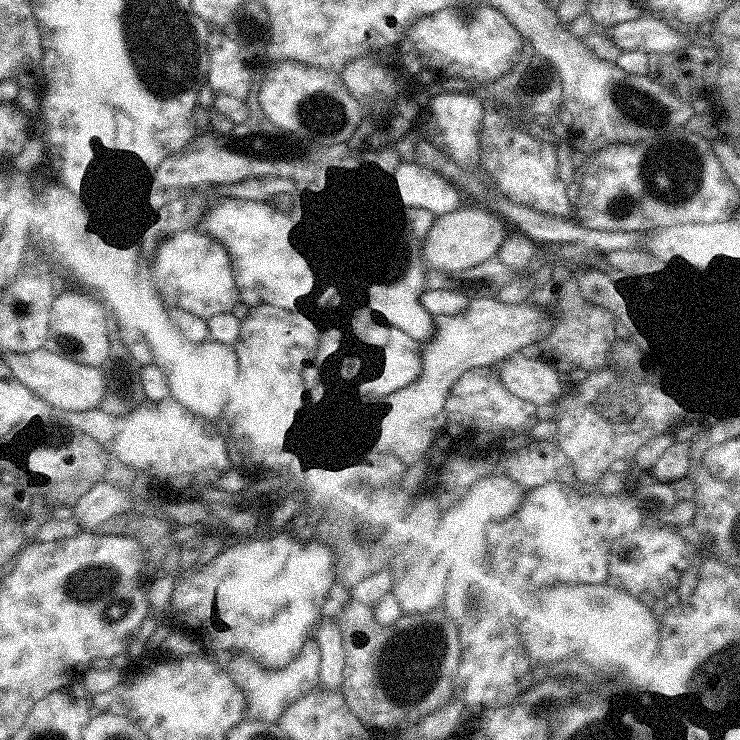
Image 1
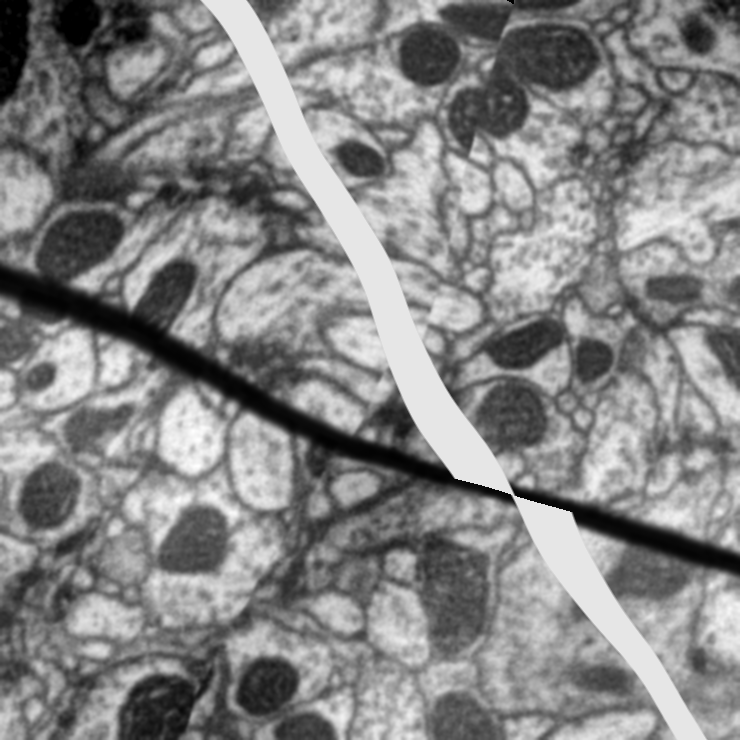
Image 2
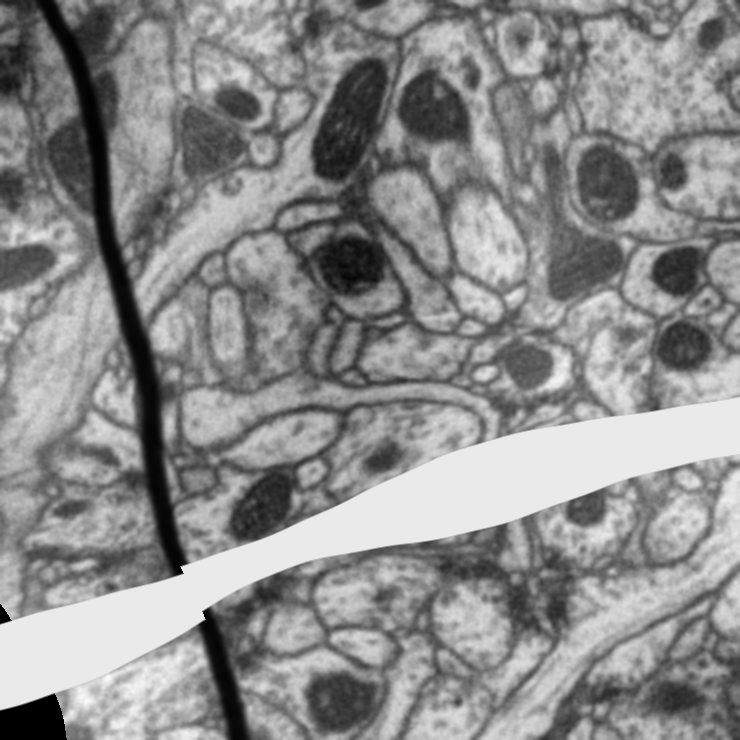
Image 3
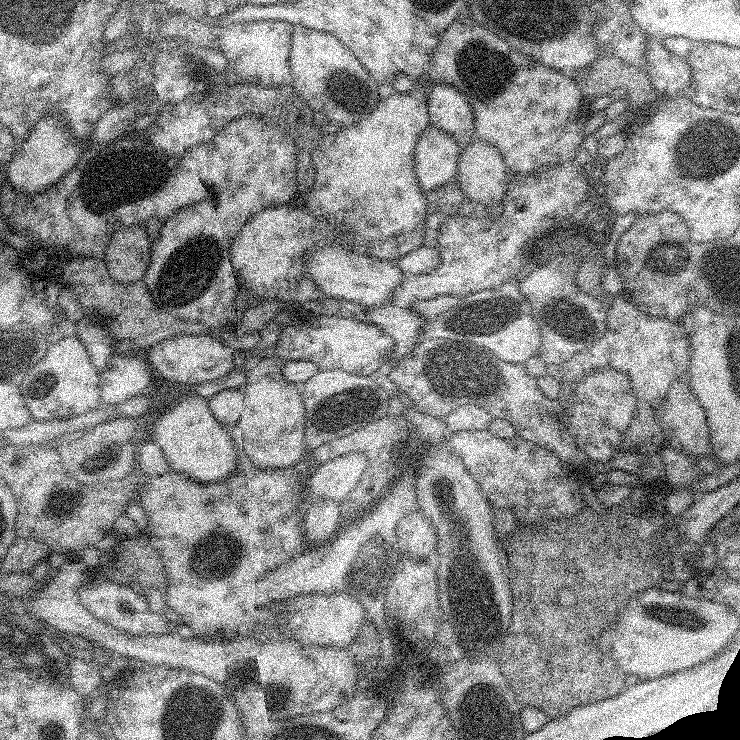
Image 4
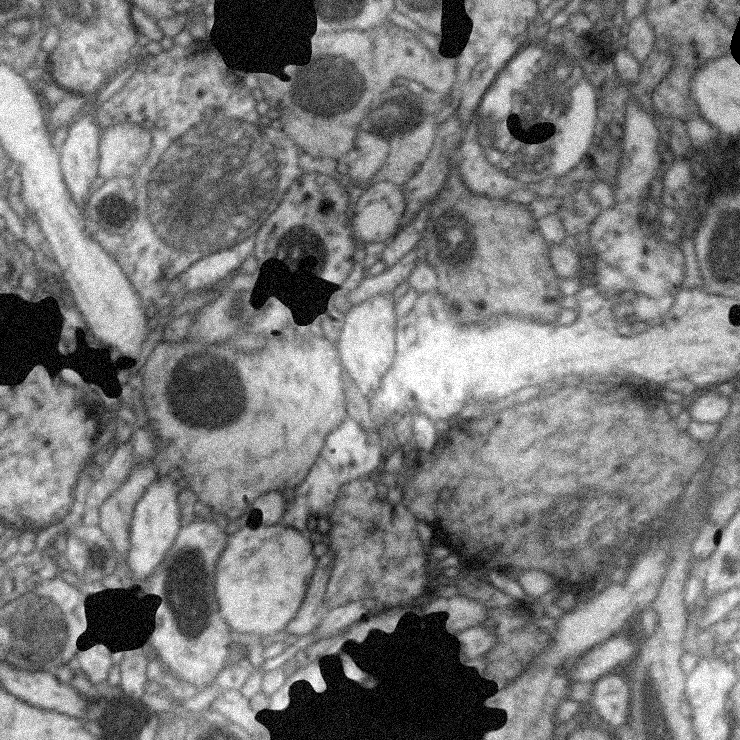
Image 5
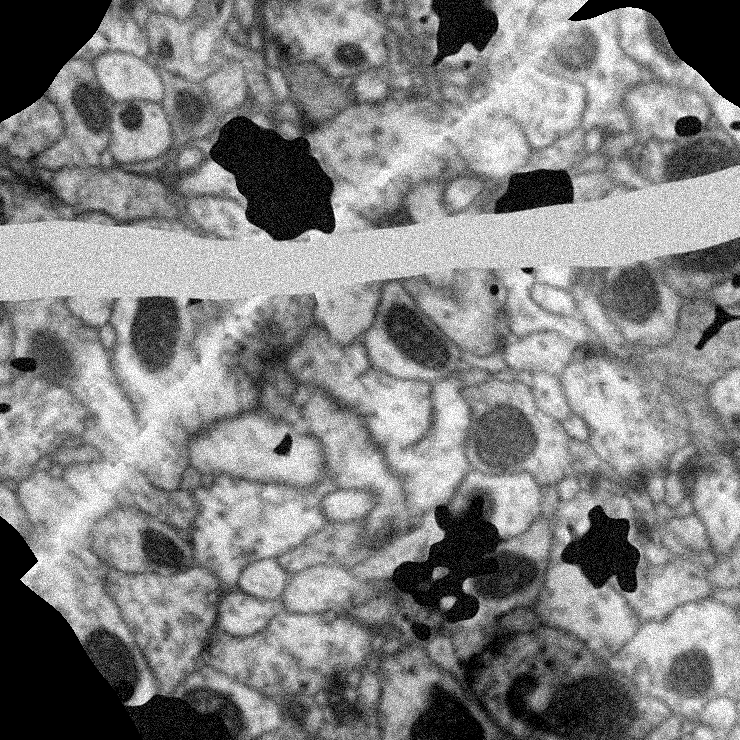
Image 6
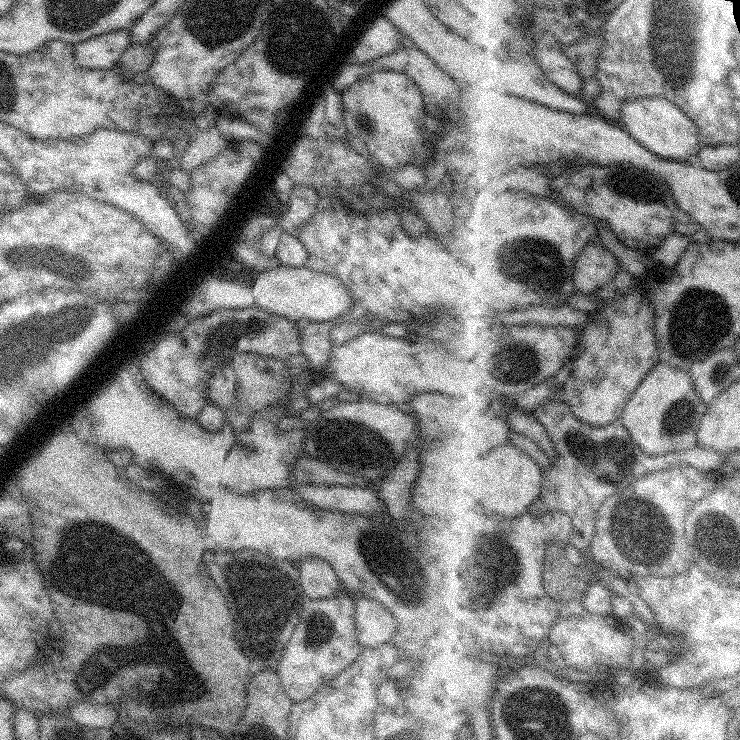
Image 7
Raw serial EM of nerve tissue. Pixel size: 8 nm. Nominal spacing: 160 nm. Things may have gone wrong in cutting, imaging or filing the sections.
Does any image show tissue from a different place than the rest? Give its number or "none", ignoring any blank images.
5

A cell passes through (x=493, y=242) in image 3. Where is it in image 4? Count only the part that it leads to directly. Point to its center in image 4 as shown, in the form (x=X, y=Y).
(x=199, y=449)

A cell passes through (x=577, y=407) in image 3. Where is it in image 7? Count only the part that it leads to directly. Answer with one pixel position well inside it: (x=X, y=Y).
(x=595, y=266)

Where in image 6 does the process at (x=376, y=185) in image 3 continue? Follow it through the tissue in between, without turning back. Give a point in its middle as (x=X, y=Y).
(x=334, y=305)

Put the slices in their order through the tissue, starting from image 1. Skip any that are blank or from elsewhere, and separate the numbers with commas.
1, 6, 4, 2, 7, 3

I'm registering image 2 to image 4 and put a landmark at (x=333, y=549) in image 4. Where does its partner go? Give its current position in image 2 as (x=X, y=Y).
(x=325, y=558)

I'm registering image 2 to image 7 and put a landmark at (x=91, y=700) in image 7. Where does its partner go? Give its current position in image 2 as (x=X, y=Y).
(x=650, y=730)

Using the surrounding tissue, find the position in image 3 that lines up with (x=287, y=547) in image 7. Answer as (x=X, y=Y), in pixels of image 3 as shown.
(x=252, y=178)

